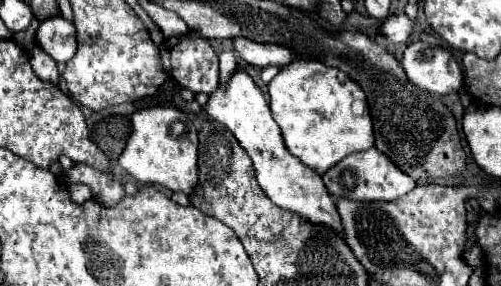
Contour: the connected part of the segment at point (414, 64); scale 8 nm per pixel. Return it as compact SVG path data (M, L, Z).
M413 41L405 49L401 65L411 83L435 95L447 95L451 91L457 91L463 83L459 63L441 45Z

